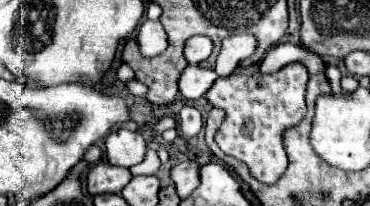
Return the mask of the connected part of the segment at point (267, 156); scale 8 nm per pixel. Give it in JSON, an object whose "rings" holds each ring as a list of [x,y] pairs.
{"rings":[[[300,62],[288,64],[274,74],[232,74],[228,78],[218,78],[208,90],[206,98],[216,108],[224,108],[226,120],[216,134],[216,142],[222,152],[248,164],[252,176],[264,184],[276,182],[286,170],[286,154],[280,144],[280,134],[288,126],[296,126],[306,114],[306,82],[308,70]]]}

